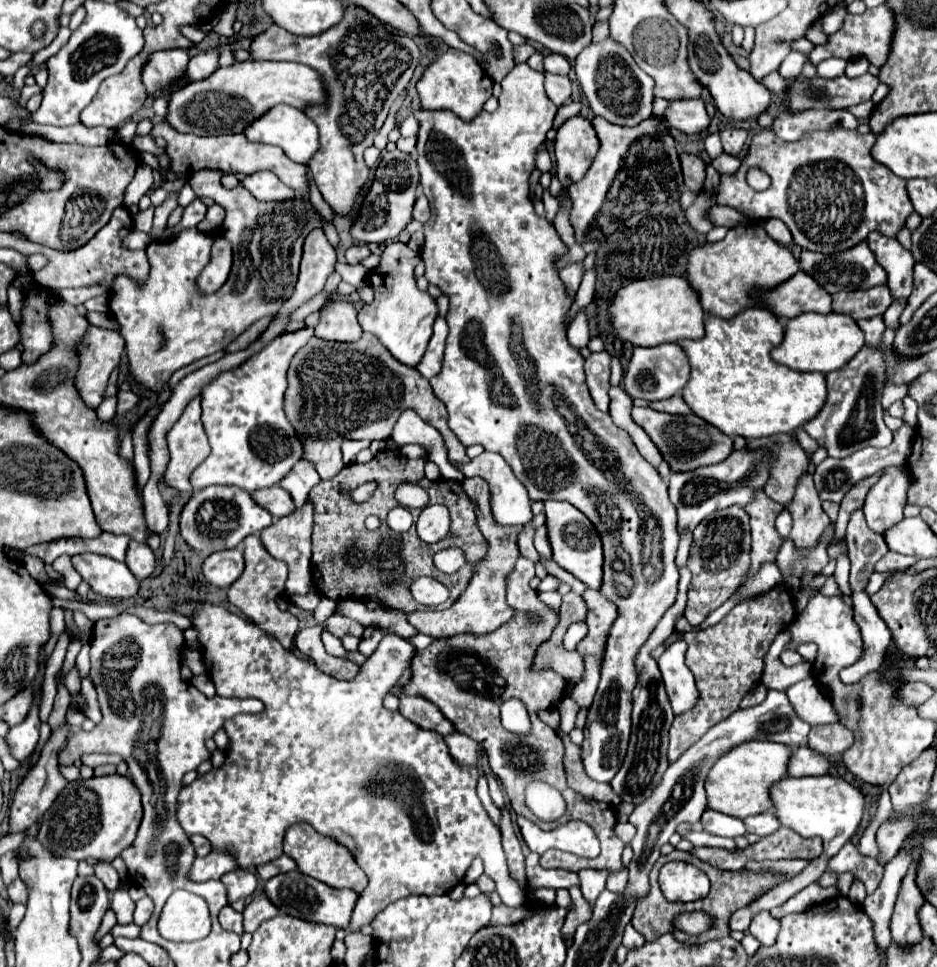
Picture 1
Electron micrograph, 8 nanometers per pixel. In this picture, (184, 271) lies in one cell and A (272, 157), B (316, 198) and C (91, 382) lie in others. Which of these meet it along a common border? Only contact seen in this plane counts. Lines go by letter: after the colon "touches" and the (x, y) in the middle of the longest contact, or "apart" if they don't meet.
A: touches (208, 169)
B: touches (314, 207)
C: touches (124, 340)

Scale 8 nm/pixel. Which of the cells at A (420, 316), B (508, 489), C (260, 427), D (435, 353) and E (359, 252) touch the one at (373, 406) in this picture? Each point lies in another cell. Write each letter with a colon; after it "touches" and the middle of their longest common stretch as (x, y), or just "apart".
A: touches (388, 350)
B: touches (459, 461)
C: touches (283, 400)
D: touches (421, 374)
E: apart

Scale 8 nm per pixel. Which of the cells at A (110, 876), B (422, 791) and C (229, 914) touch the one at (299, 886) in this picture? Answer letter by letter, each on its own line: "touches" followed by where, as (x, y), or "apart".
A: apart
B: touches (352, 911)
C: apart

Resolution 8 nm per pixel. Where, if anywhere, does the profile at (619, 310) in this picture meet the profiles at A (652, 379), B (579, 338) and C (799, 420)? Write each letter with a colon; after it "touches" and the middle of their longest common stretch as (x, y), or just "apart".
A: touches (656, 345)
B: apart
C: touches (697, 338)

